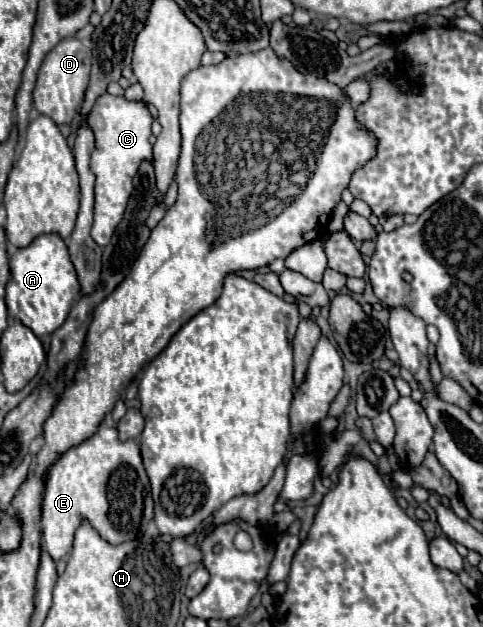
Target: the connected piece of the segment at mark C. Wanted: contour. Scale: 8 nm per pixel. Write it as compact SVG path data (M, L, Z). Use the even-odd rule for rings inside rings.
M104 93L86 115L86 123L96 139L90 157L90 169L96 175L92 239L100 247L106 247L116 225L122 221L128 195L132 193L132 179L140 163L152 161L152 145L148 141L152 133L152 115L144 101L128 101L126 97L114 97L110 93Z

